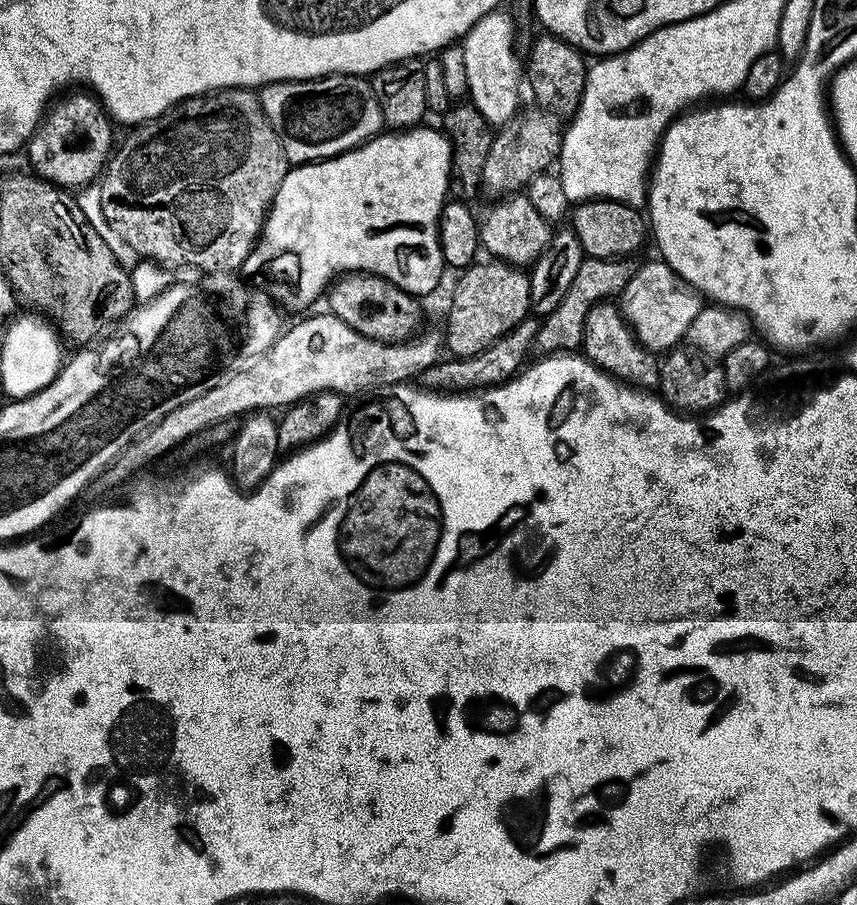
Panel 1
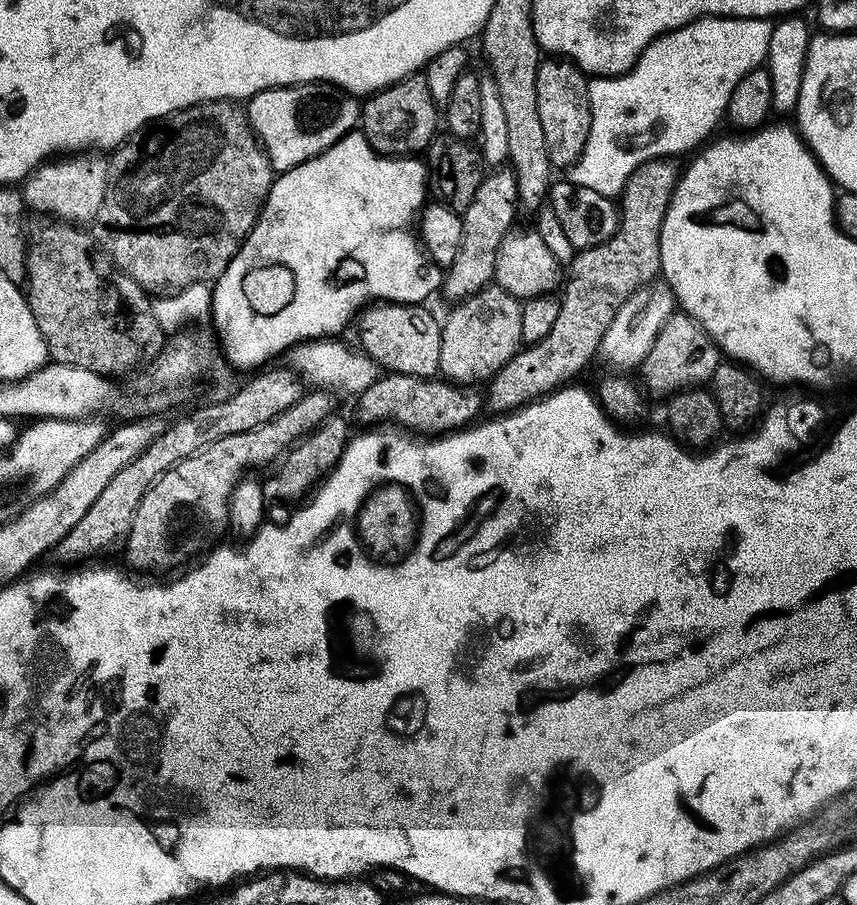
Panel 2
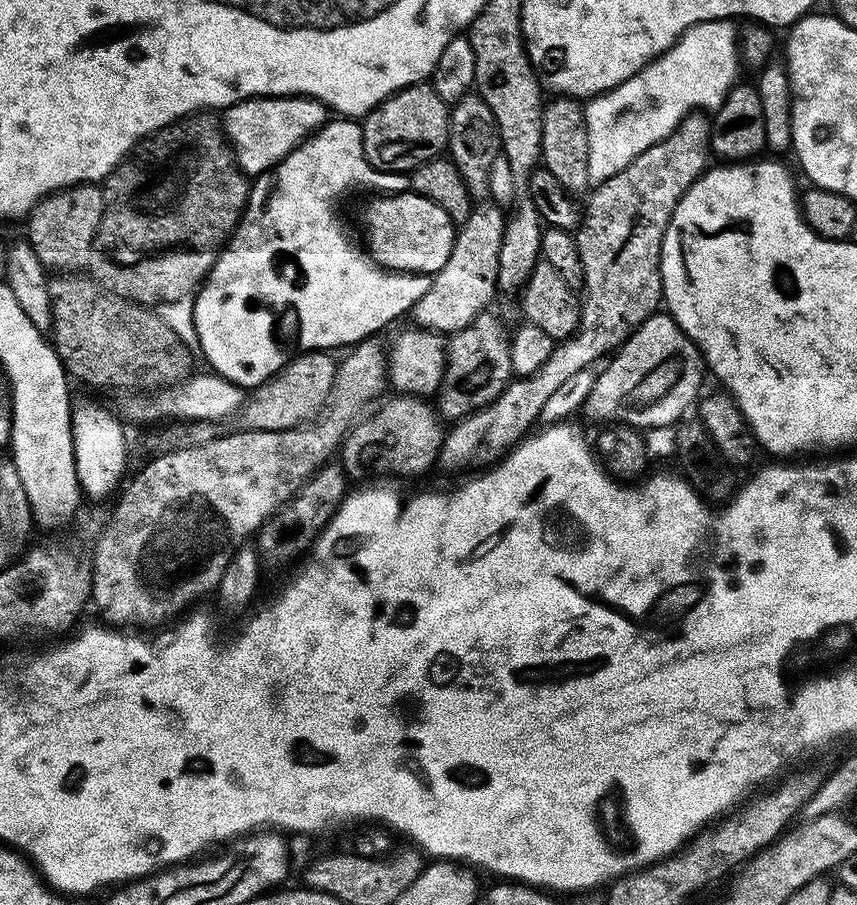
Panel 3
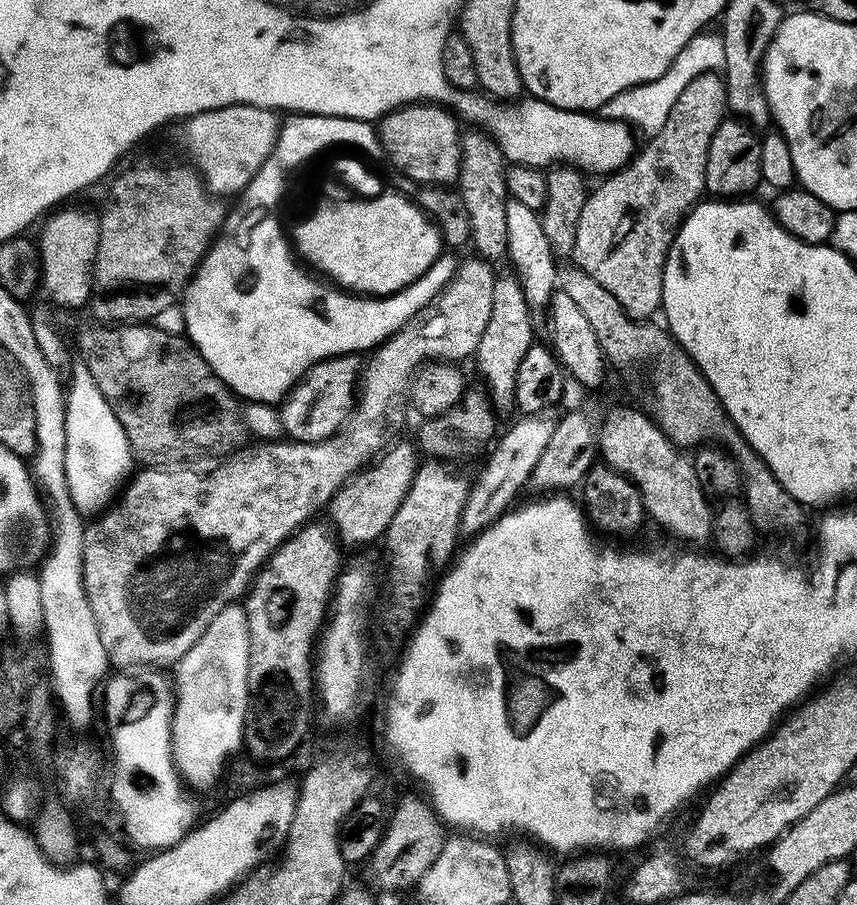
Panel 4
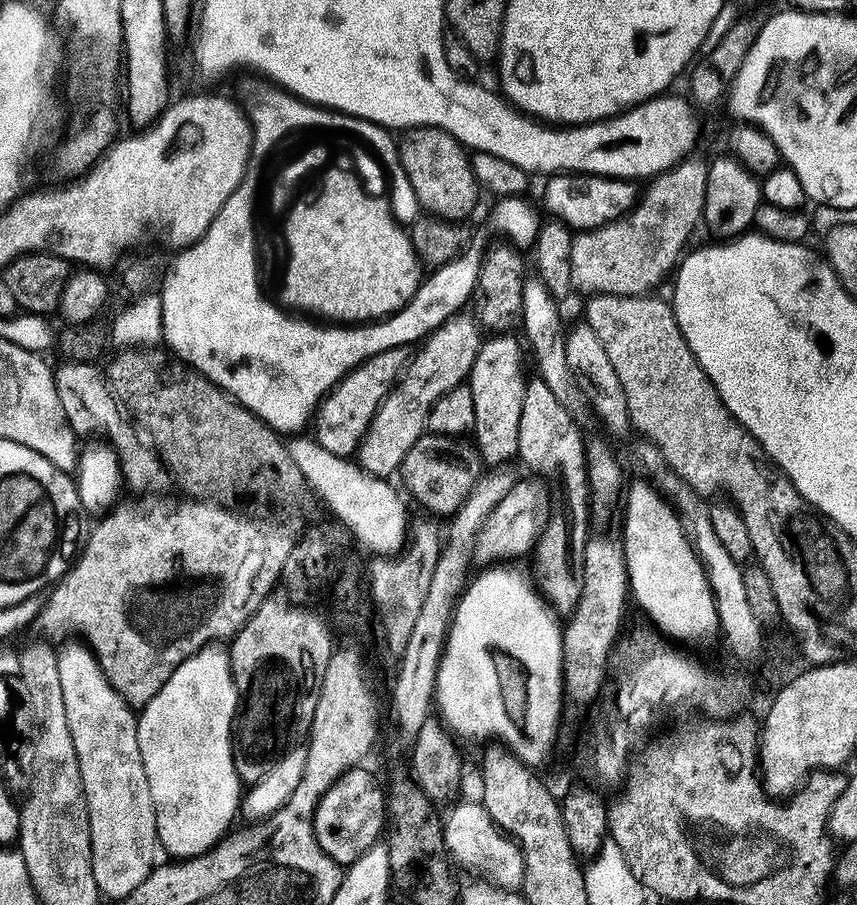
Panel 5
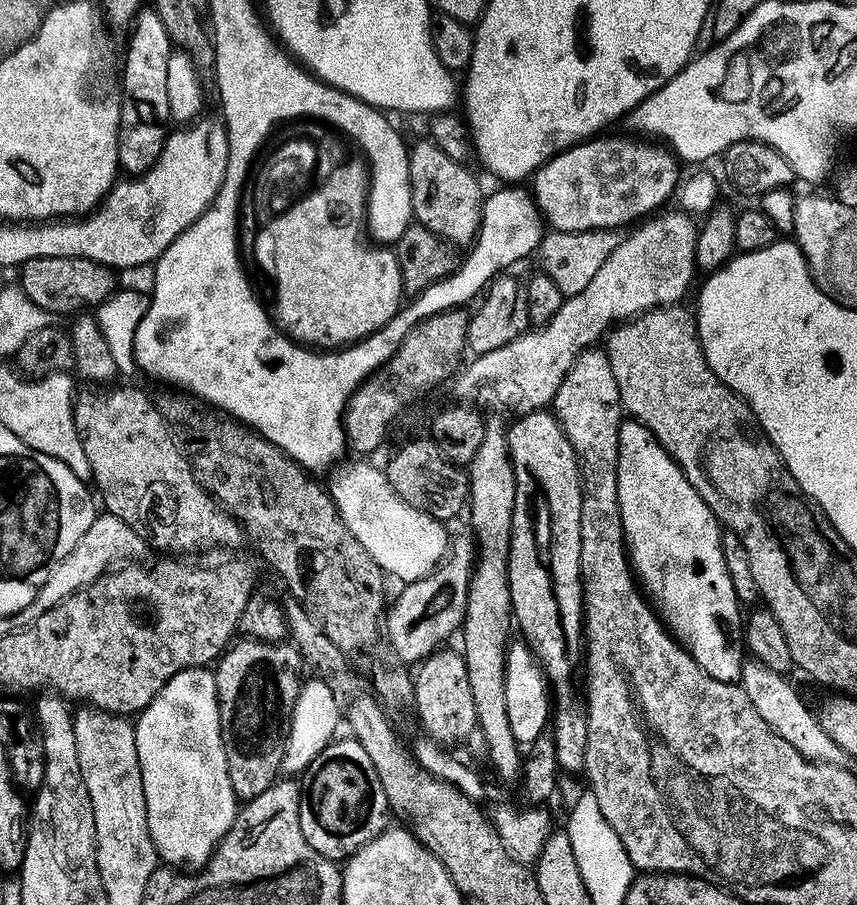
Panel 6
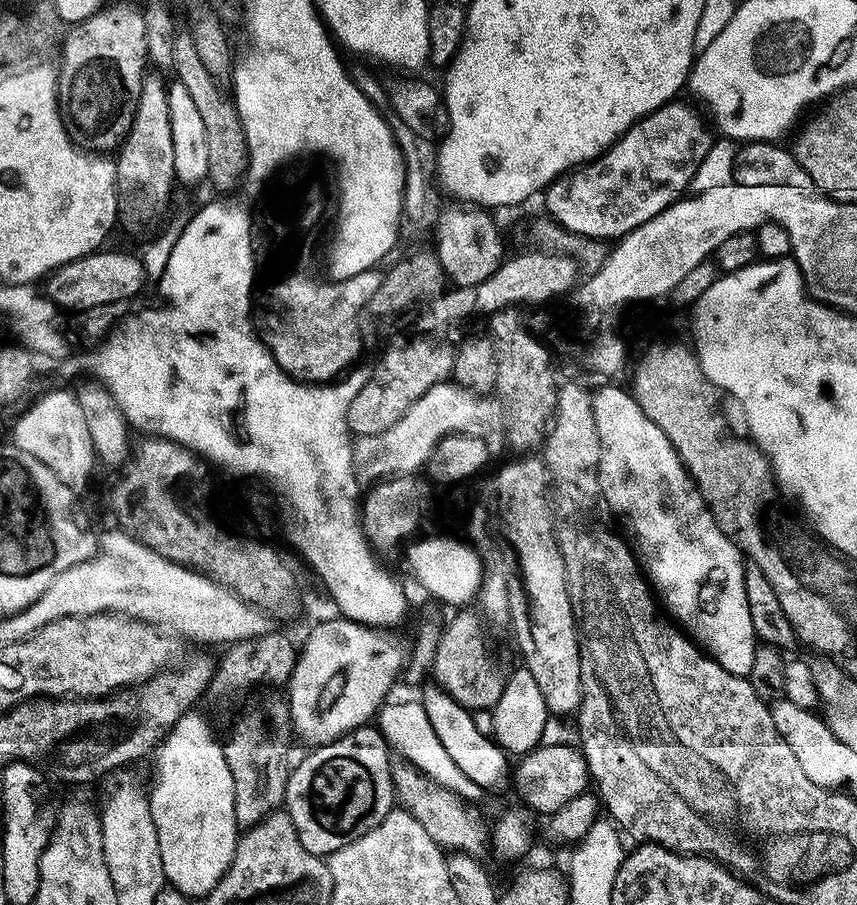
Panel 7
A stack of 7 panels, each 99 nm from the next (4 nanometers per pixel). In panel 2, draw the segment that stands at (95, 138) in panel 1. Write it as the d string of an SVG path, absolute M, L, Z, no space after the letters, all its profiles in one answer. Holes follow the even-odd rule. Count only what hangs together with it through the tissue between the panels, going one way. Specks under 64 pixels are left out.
M83 152L59 160L41 164L23 181L20 193L25 207L78 226L95 221L105 198L109 159L98 152Z

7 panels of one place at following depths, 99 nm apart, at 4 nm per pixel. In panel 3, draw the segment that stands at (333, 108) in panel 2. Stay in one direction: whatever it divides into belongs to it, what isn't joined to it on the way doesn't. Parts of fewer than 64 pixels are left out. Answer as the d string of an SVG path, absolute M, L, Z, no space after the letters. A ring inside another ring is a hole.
M258 96L250 100L239 100L223 109L222 127L228 143L232 145L232 155L236 157L236 163L245 176L255 178L273 168L282 158L286 158L286 154L290 154L312 133L323 128L329 119L329 108L321 100L312 100L309 96Z

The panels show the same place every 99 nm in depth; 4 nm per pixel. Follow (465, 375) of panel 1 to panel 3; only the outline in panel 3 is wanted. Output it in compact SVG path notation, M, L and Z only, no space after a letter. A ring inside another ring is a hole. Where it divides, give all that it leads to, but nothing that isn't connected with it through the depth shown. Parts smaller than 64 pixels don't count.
M392 394L389 400L383 400L349 429L341 444L338 460L345 475L351 479L365 470L389 472L392 476L420 476L440 459L446 428L435 407L418 396Z

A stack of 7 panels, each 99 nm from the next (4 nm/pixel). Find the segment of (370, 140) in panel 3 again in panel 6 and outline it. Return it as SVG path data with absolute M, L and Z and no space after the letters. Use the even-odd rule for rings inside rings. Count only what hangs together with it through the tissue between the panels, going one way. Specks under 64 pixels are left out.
M423 138L411 145L409 156L410 194L413 196L415 223L426 226L449 245L471 245L480 235L480 221L484 214L485 193L480 193L476 180L450 154L438 150L430 138Z

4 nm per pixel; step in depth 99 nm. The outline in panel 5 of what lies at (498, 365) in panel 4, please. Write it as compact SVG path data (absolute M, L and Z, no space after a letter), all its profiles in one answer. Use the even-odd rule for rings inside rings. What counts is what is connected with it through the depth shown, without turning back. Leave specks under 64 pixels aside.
M512 334L489 335L481 343L480 353L474 358L472 372L466 381L474 394L472 432L476 436L475 447L479 459L484 459L488 466L507 465L511 456L518 453L518 421L522 419L526 375L523 372L524 352L514 337Z

